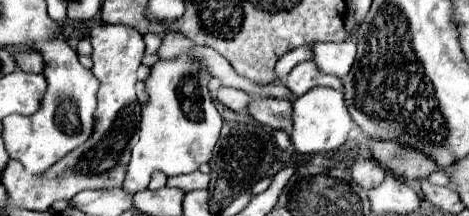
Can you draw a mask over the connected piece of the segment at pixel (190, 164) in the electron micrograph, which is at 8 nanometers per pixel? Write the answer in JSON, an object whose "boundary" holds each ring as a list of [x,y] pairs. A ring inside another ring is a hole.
{"boundary":[[[185,54],[185,60],[181,62],[181,56],[171,58],[171,60],[159,60],[157,64],[151,66],[151,74],[145,80],[145,92],[149,96],[147,104],[141,108],[141,124],[139,124],[139,142],[133,148],[131,162],[127,168],[127,178],[123,184],[123,190],[129,194],[135,194],[139,190],[145,190],[149,184],[149,178],[153,170],[161,170],[167,176],[179,176],[179,174],[189,174],[195,172],[201,164],[211,160],[213,148],[219,140],[219,130],[221,130],[221,116],[215,108],[215,102],[209,94],[209,84],[211,74],[203,70],[197,60],[189,54]]]}

